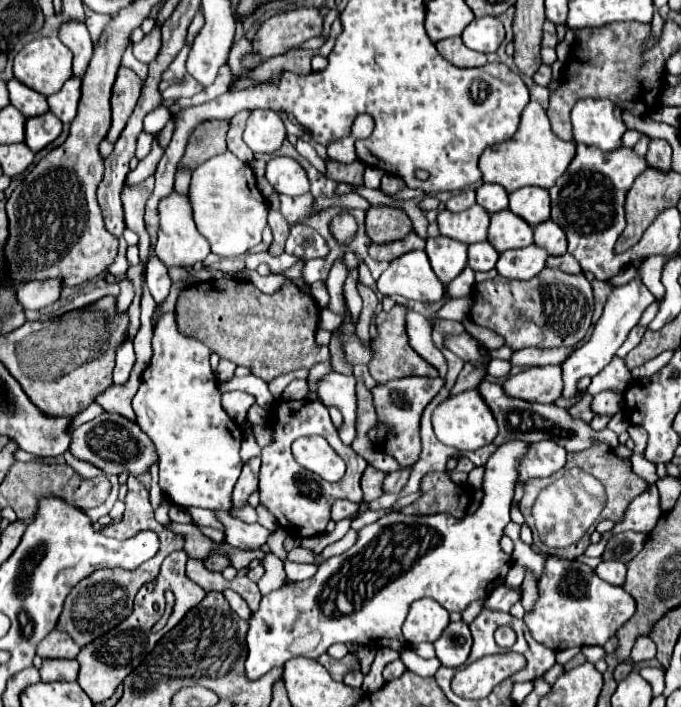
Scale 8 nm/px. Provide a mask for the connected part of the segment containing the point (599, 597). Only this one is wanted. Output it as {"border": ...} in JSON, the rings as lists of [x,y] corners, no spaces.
{"border":[[[546,557],[542,579],[538,581],[540,597],[532,613],[524,615],[532,637],[550,649],[568,649],[584,645],[604,645],[634,615],[636,603],[622,587],[602,581],[594,569],[578,561]]]}

